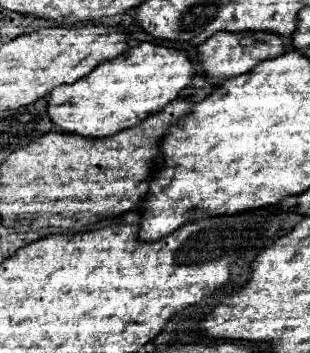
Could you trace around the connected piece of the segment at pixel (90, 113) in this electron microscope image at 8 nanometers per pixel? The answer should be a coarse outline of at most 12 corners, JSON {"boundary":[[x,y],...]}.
{"boundary":[[141,42],[49,94],[55,126],[113,136],[191,84],[187,50]]}

